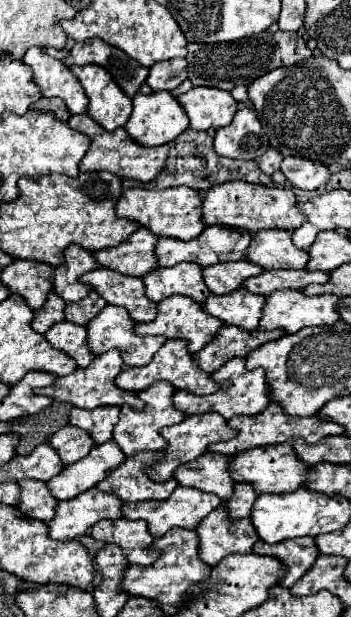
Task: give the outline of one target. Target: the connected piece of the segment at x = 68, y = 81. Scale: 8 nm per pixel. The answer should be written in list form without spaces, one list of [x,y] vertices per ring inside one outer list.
[[[40,47],[28,49],[24,55],[24,63],[32,67],[34,83],[40,87],[44,97],[64,99],[72,115],[86,113],[88,97],[84,95],[84,87],[80,87],[80,81],[72,75],[70,67],[46,55]]]

